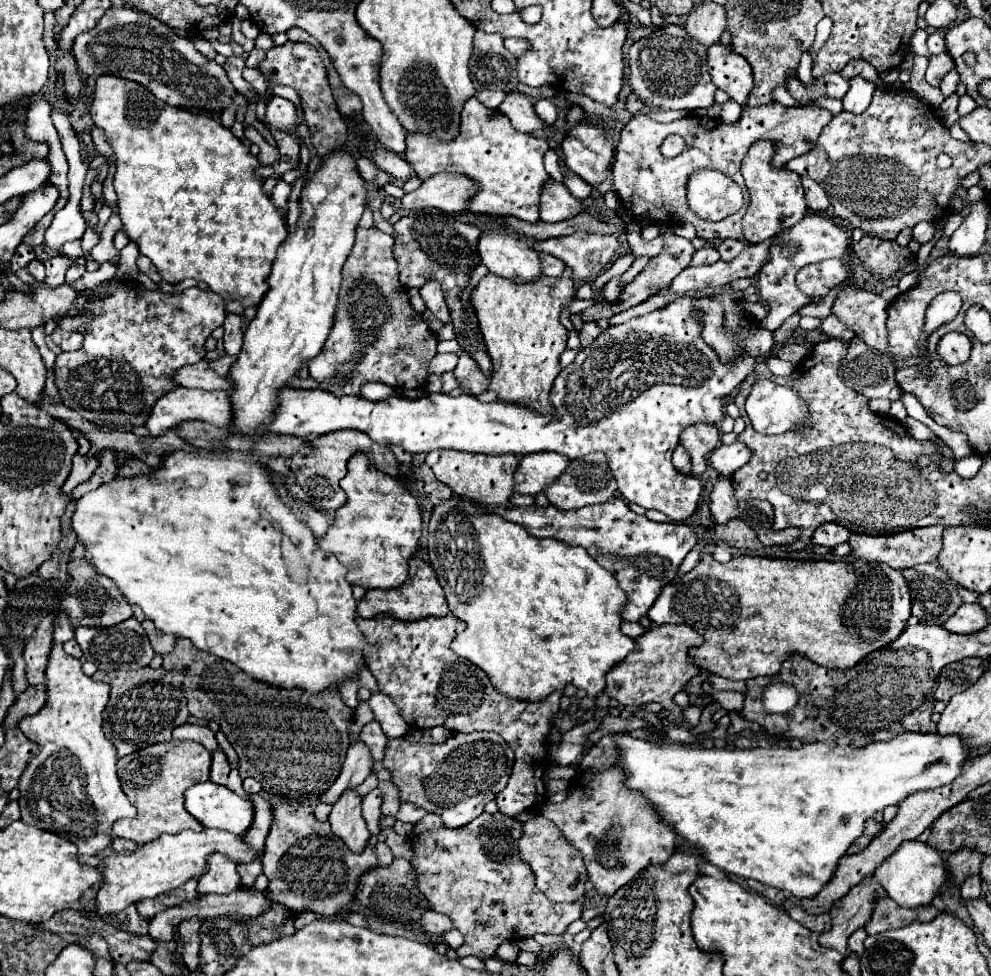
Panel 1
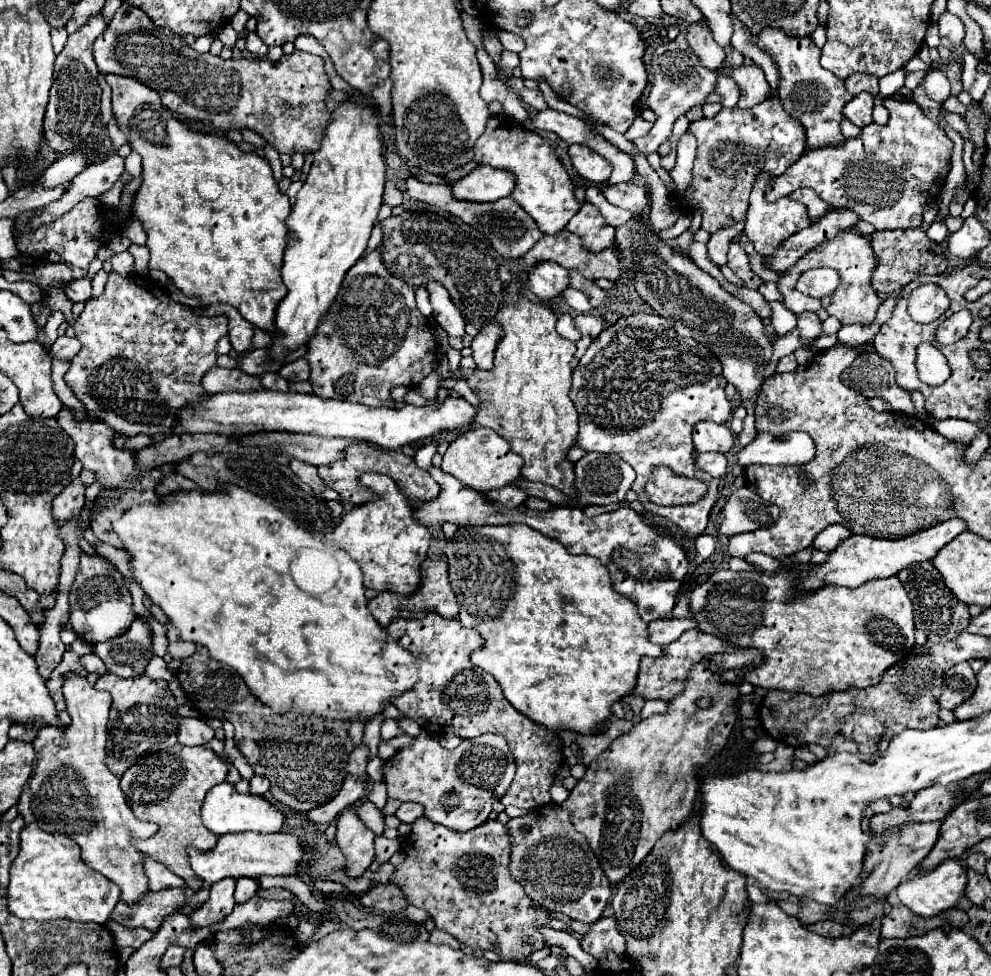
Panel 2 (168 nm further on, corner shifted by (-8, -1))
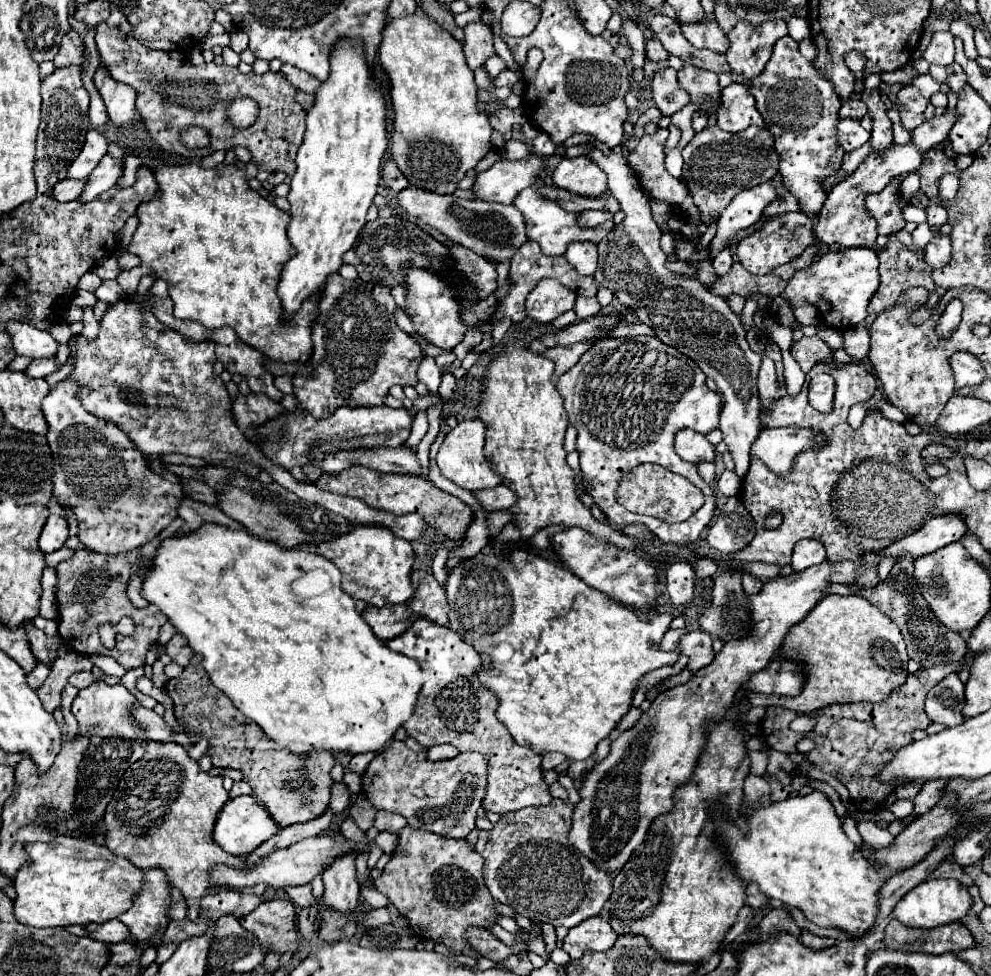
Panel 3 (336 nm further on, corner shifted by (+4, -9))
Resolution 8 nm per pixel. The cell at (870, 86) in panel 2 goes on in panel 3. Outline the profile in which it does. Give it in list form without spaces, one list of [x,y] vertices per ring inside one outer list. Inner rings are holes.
[[[847,99],[845,103],[843,103],[843,107],[839,109],[839,119],[841,117],[855,117],[855,119],[863,119],[865,117],[865,113],[867,113],[867,105],[863,103],[863,101],[859,101],[859,99]]]

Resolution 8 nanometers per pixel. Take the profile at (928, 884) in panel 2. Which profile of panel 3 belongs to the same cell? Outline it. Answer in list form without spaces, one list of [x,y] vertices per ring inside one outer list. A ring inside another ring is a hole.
[[[927,879],[901,897],[901,901],[893,909],[893,915],[903,925],[933,929],[939,925],[961,921],[969,913],[971,905],[973,905],[973,897],[969,895],[967,887],[961,885],[957,879]]]

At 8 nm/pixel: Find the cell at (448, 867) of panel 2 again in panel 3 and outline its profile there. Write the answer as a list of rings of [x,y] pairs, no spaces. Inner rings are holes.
[[[403,827],[399,833],[399,845],[393,859],[383,869],[383,875],[375,879],[375,889],[389,897],[397,911],[409,921],[421,939],[431,939],[445,945],[457,955],[479,957],[463,939],[463,933],[471,925],[489,927],[495,923],[495,905],[489,889],[483,885],[483,857],[463,839],[449,839],[429,831]]]

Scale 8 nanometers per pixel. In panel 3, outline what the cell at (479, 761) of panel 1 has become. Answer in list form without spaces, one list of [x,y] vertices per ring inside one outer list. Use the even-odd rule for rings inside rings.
[[[393,741],[369,763],[363,775],[363,793],[377,807],[395,811],[415,829],[449,839],[463,839],[475,829],[477,809],[487,787],[487,761],[479,753],[459,753],[451,761],[431,763],[427,753],[415,753],[403,741]]]

